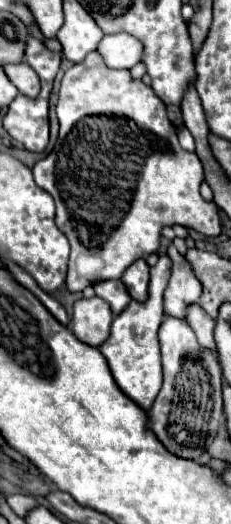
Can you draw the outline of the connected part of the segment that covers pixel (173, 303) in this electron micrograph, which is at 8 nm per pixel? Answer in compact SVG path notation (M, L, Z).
M173 244L167 246L167 256L171 258L173 268L171 268L169 286L165 290L165 312L171 316L185 318L187 304L199 300L199 296L203 292L203 284L195 276L187 258L183 254L179 254Z

